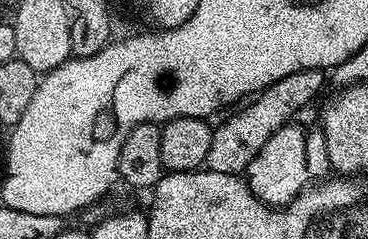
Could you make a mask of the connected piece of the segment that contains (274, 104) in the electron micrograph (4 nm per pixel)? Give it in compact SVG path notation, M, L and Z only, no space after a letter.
M325 70L298 71L294 75L286 75L286 79L278 79L278 83L274 83L269 89L263 89L255 94L247 104L240 107L245 109L237 108L232 111L237 113L229 112L227 114L229 117L220 126L217 124L213 128L210 151L206 155L204 165L219 173L243 174L250 159L254 159L254 155L262 151L266 139L270 139L270 135L274 135L274 131L281 129L283 125L289 124L299 109L306 108L323 91L324 81L326 85Z

